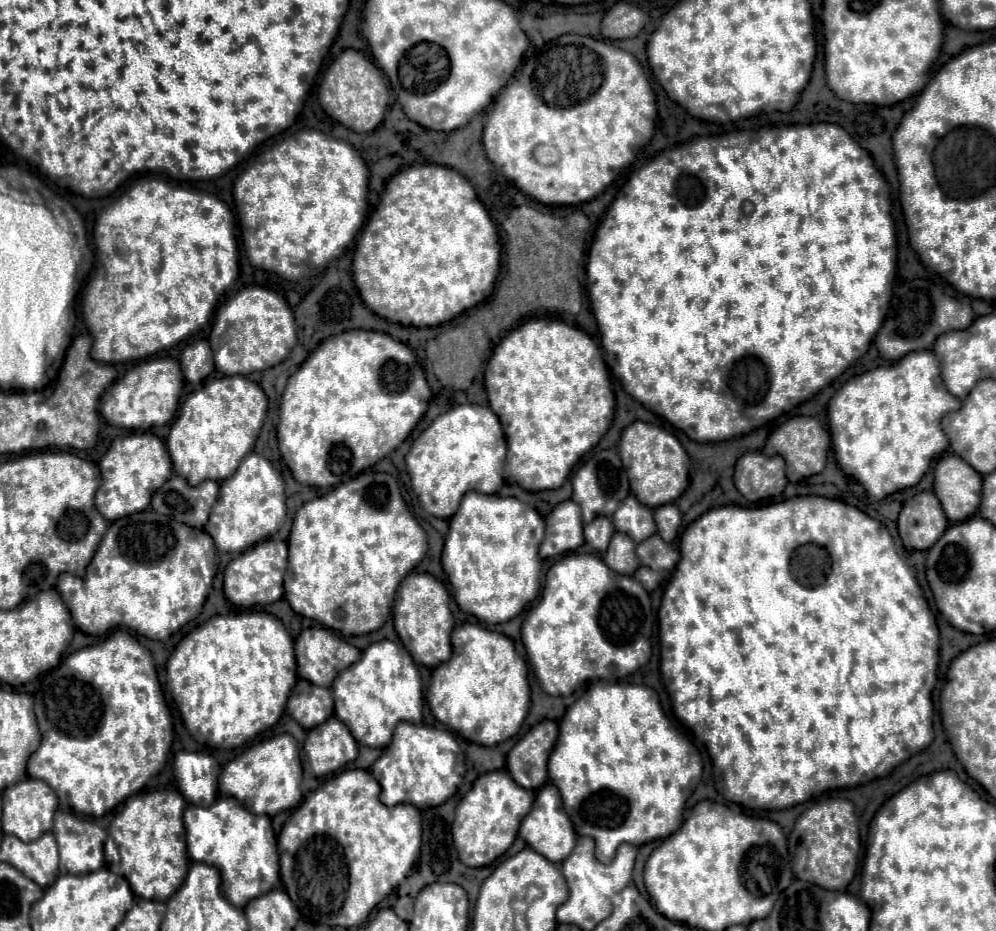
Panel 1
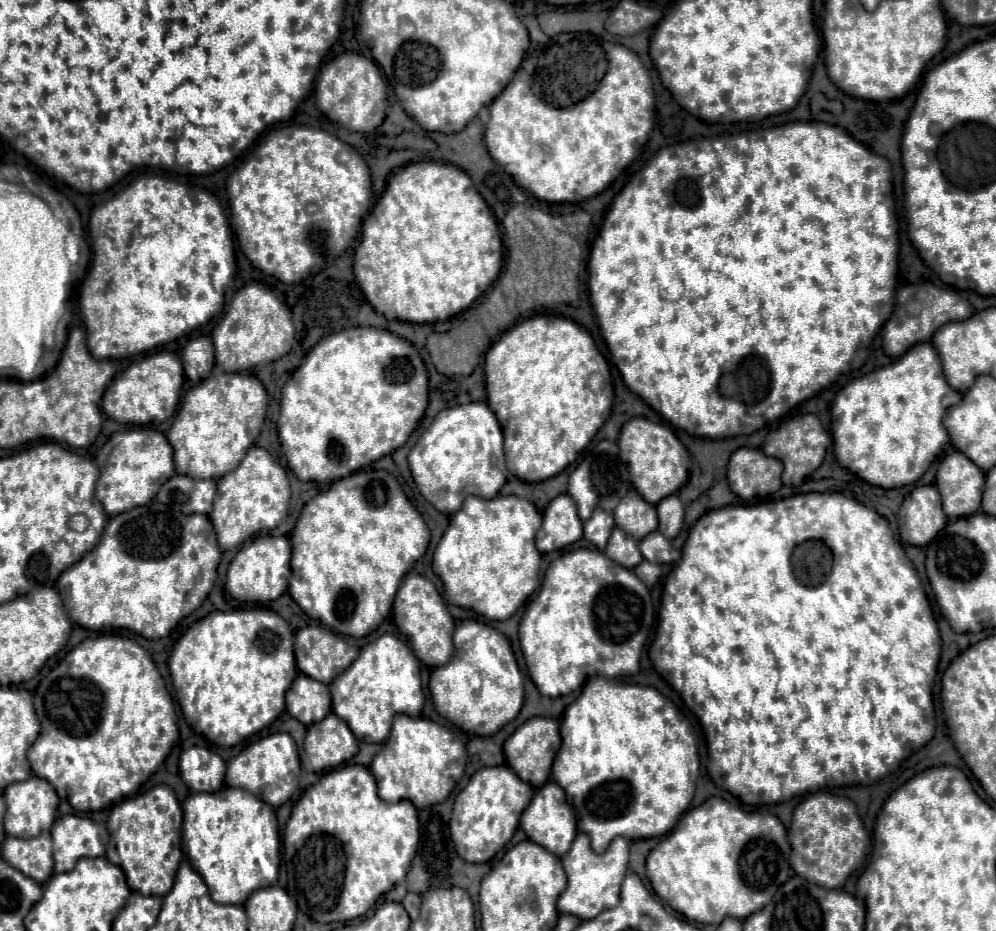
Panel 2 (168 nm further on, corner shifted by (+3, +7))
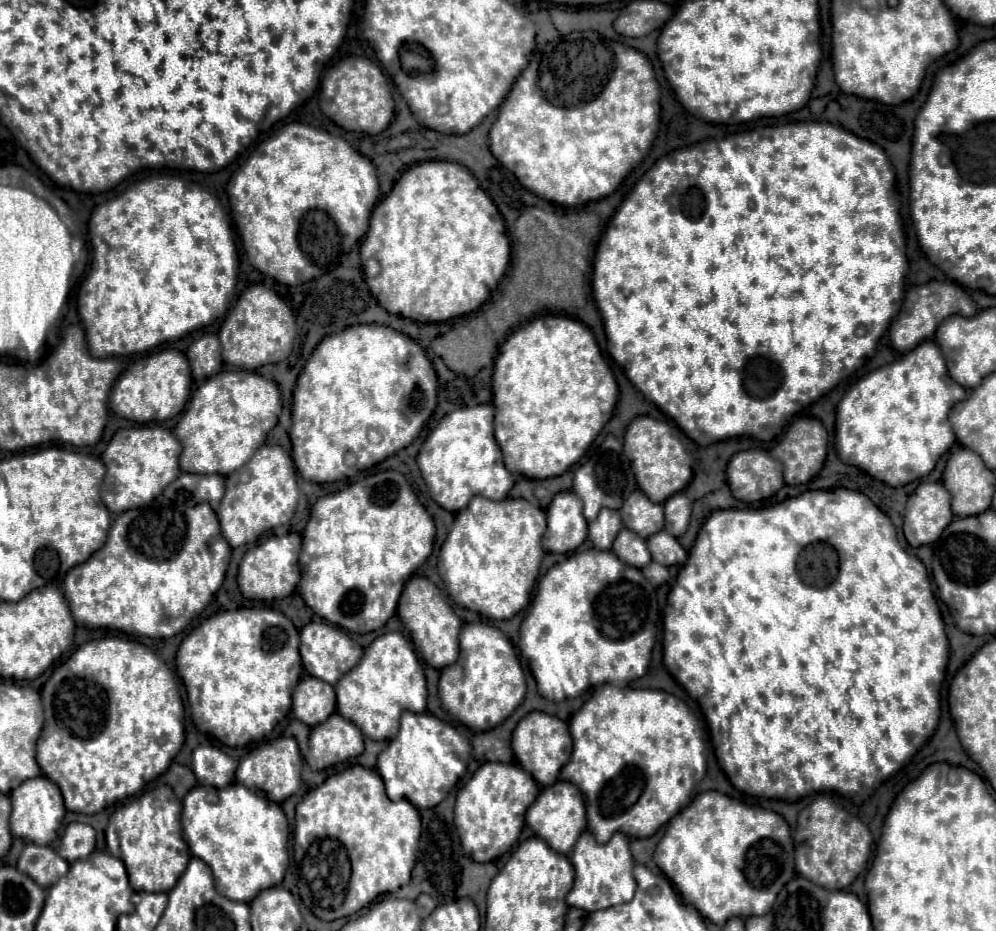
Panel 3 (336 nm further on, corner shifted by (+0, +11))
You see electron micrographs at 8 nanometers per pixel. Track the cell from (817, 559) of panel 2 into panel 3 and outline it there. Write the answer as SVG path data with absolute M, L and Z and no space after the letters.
M839 487L831 491L807 491L763 509L713 511L701 527L697 545L693 545L667 597L663 611L663 661L669 673L699 701L711 731L717 761L735 789L755 797L777 797L783 801L833 791L853 803L863 803L933 735L939 721L939 689L949 661L949 641L921 559L905 553L891 519L869 497Z

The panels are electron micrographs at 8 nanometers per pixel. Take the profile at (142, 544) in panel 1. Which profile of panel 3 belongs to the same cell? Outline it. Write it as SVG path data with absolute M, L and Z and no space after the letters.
M157 497L151 505L121 513L113 521L105 545L93 557L73 567L63 583L63 593L73 607L73 617L79 625L89 629L117 629L129 635L143 637L173 637L193 615L201 613L225 579L231 559L231 547L221 535L219 519L207 503L195 507L175 507L165 497Z

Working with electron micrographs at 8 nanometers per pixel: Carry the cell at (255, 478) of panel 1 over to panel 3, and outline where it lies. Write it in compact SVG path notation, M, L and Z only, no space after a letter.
M279 445L259 447L247 465L227 477L225 497L217 511L223 537L231 547L255 543L265 531L285 525L293 517L297 509L297 497L297 475L289 451Z

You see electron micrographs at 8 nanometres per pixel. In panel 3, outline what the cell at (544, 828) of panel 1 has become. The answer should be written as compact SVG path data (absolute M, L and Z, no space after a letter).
M557 781L555 785L545 787L541 791L541 795L535 799L535 803L527 809L525 821L547 845L551 845L551 849L555 849L561 855L569 855L575 841L587 827L583 793L579 793L579 787L571 785L569 781Z

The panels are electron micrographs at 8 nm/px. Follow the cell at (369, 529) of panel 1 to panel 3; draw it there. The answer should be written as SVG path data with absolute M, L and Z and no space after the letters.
M397 471L371 473L315 503L303 531L299 593L319 617L345 631L377 631L395 613L405 581L431 555L433 543L435 523L407 479Z

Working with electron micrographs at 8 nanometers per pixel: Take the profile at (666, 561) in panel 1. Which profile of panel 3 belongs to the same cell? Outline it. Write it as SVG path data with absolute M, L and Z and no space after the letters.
M659 531L647 539L647 549L653 557L653 561L669 567L669 565L681 565L687 561L687 551L679 545L675 537L667 531Z

